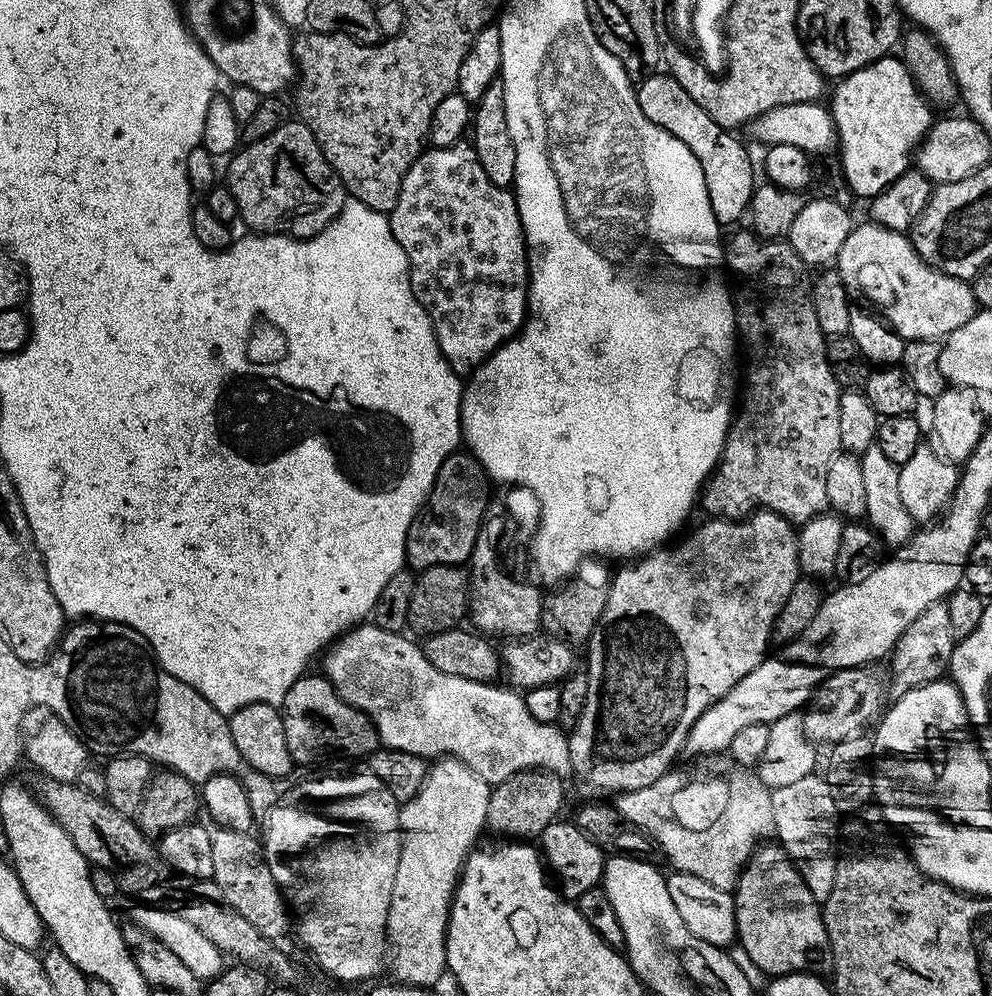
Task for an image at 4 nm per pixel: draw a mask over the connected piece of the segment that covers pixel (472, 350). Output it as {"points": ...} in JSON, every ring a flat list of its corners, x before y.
{"points":[[461,142,445,148,428,146,412,163,410,170,406,170,396,205,392,212,387,213,387,218,394,238,398,238,398,246,402,246,408,259,408,273,414,298,418,298,418,302,430,318,432,329,436,331,440,352,449,366,456,371,457,376,461,378,471,376,479,364,486,362,486,358,494,355,507,340,511,340,520,331,520,327,524,324,524,317,528,315,528,244,524,240,524,227,518,214,515,195,508,188,494,186,494,182,486,178,486,170,482,170,482,162,478,162,478,154,471,143]]}

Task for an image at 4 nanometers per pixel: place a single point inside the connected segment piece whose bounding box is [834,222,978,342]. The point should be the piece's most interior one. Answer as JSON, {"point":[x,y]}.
{"point":[918,302]}

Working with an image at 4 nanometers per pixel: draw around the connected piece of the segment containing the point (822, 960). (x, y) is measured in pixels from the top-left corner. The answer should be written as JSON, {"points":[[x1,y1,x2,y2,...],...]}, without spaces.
{"points":[[764,842,753,851,752,859,748,861,734,885,734,899,739,947,744,948,750,960,765,977,773,978,794,972,824,974,831,969,832,951,824,925,821,901,816,900,814,894,810,894,800,872,779,843]]}

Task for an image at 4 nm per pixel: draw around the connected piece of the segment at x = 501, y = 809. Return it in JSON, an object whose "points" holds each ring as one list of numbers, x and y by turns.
{"points":[[527,768,524,772,506,778,501,784,492,788,490,806,486,806,487,827,489,829,493,828,500,835,497,837,515,838,520,842,539,837,540,832,546,830,546,826,550,821,557,819,561,815,560,807,564,804,564,784,565,781,561,777,552,772,546,772,542,768]]}

